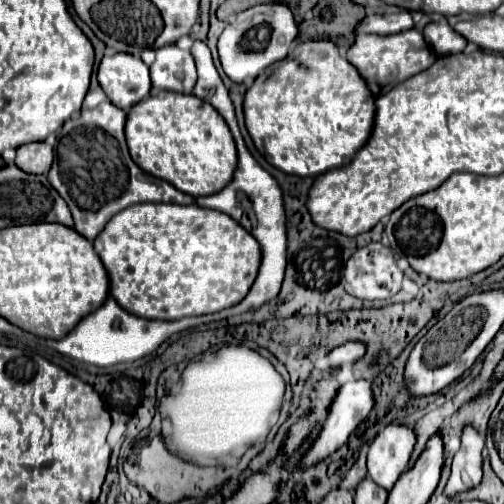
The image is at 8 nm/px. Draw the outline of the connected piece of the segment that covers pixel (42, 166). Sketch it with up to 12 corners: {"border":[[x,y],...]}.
{"border":[[47,143],[17,149],[17,167],[47,173],[53,151]]}

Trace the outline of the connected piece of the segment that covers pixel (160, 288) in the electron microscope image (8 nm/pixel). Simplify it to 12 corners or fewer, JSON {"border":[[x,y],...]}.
{"border":[[131,205],[95,249],[145,319],[233,307],[259,241],[199,205]]}

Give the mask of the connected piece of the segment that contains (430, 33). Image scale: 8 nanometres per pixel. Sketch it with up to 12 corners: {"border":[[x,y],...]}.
{"border":[[447,19],[429,23],[425,39],[437,55],[461,53],[467,45]]}

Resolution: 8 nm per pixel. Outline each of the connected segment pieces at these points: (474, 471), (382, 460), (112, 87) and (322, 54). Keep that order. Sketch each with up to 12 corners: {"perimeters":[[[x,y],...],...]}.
{"perimeters":[[[473,427],[453,457],[445,497],[481,483],[485,439]],[[387,425],[369,447],[369,477],[391,491],[415,445],[411,427]],[[129,53],[103,57],[97,79],[129,111],[151,91],[149,67]],[[331,41],[245,93],[259,153],[289,175],[349,165],[375,99]]]}

